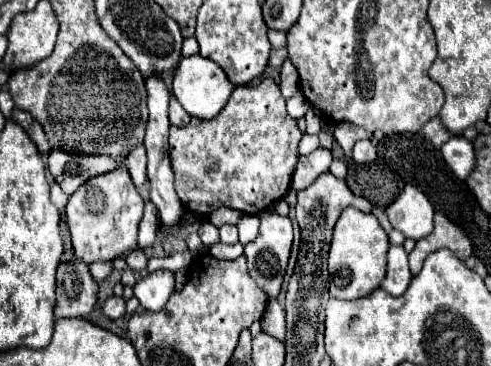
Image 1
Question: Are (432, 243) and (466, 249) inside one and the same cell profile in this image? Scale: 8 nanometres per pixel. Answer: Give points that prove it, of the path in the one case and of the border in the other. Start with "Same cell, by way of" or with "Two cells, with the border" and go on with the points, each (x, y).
Same cell, by way of (466, 248)

